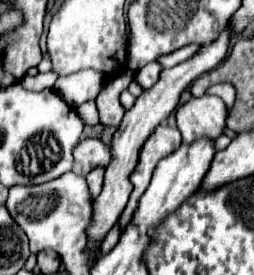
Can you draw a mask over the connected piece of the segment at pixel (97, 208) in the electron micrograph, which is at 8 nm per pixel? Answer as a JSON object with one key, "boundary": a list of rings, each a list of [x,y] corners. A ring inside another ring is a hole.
{"boundary":[[[225,28],[225,30],[219,34],[219,38],[217,38],[215,42],[211,42],[211,44],[207,44],[207,46],[201,46],[201,50],[199,50],[191,60],[187,60],[187,62],[183,62],[183,64],[177,64],[177,66],[173,66],[173,68],[169,68],[169,70],[163,70],[163,72],[161,72],[161,80],[159,80],[153,88],[145,90],[145,92],[137,98],[135,106],[133,106],[129,112],[125,112],[123,122],[121,122],[121,126],[117,128],[117,132],[115,132],[115,136],[113,136],[113,146],[111,146],[111,150],[113,150],[113,160],[111,160],[111,164],[109,164],[107,170],[105,170],[103,190],[101,190],[101,194],[99,194],[99,196],[95,198],[95,202],[93,202],[93,224],[89,224],[89,252],[91,252],[91,254],[101,246],[101,242],[103,242],[105,236],[107,236],[107,232],[115,226],[115,222],[119,220],[123,208],[127,206],[129,194],[133,192],[133,184],[131,184],[129,176],[131,176],[131,172],[133,172],[133,166],[137,166],[139,150],[141,150],[141,146],[145,144],[145,138],[149,138],[149,136],[153,134],[153,130],[155,130],[163,120],[167,120],[167,116],[177,108],[177,104],[179,104],[179,94],[181,94],[195,78],[199,78],[201,74],[213,70],[213,68],[227,56],[229,44],[231,44],[231,32],[229,32],[229,28]]]}

